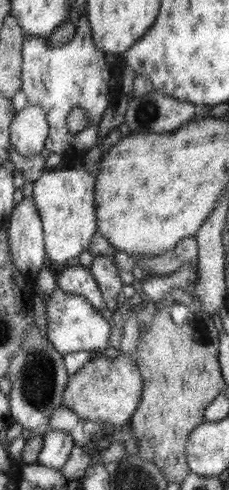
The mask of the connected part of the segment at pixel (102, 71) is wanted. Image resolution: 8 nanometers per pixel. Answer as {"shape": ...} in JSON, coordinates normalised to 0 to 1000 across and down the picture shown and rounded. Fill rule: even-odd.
{"shape":[[[323,39],[341,69],[301,88],[266,96],[214,96],[205,78],[122,76],[100,98],[100,143],[92,184],[118,194],[122,214],[170,216],[197,229],[214,255],[214,269],[197,288],[197,302],[218,310],[293,312],[323,322],[349,320],[432,286],[424,253],[450,243],[450,231],[476,220],[485,204],[520,196],[520,180],[485,180],[493,147],[485,135],[459,127],[450,104],[397,82],[336,86],[341,71],[389,71],[389,51],[376,39]],[[319,220],[354,220],[380,235],[380,257],[345,269],[301,269],[293,239]]]}

